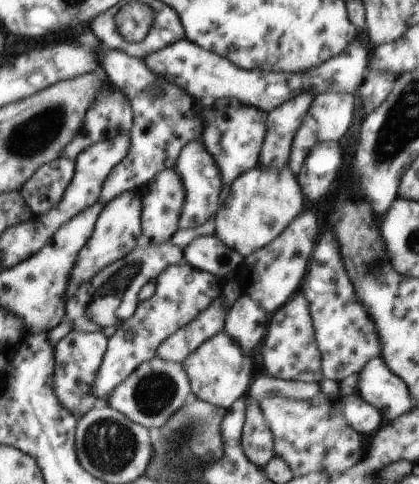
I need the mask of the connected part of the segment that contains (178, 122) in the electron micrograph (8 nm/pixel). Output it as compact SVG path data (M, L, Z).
M90 31L75 38L76 42L97 53L101 71L125 93L133 109L133 124L129 133L131 146L126 157L114 166L103 183L98 203L104 206L115 197L140 188L162 170L174 168L179 153L187 143L202 141L205 125L202 115L206 105L201 99L187 94L185 89L179 88L174 82L152 73L143 59L106 48Z

